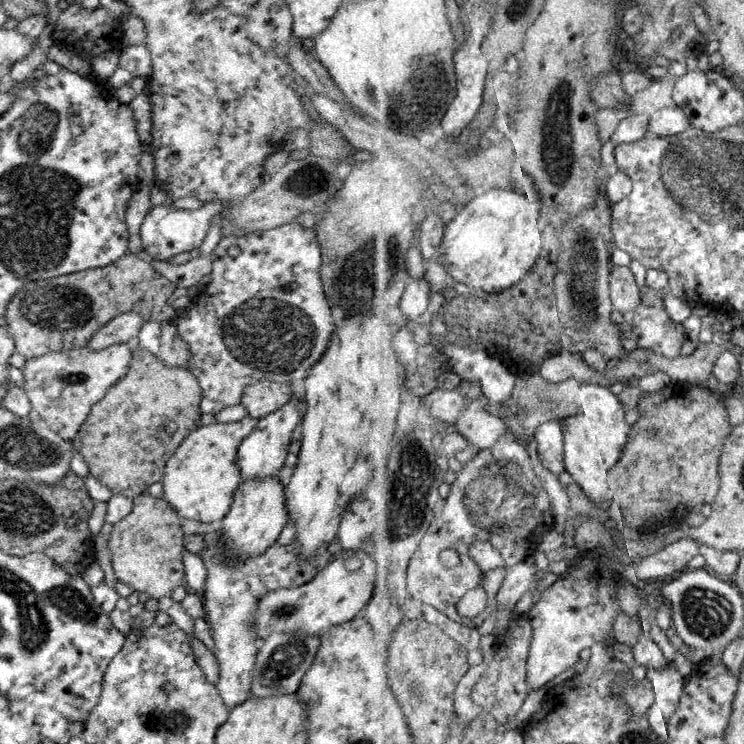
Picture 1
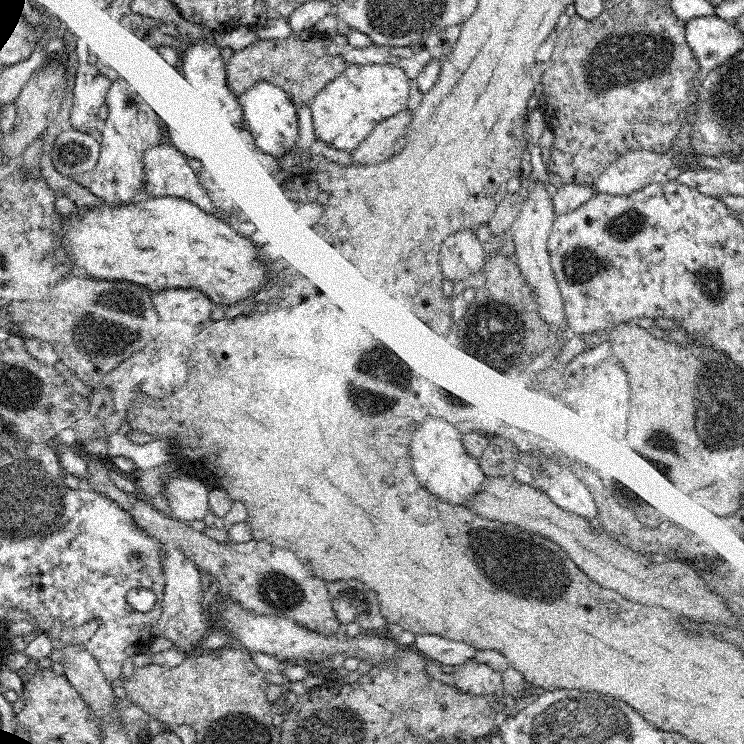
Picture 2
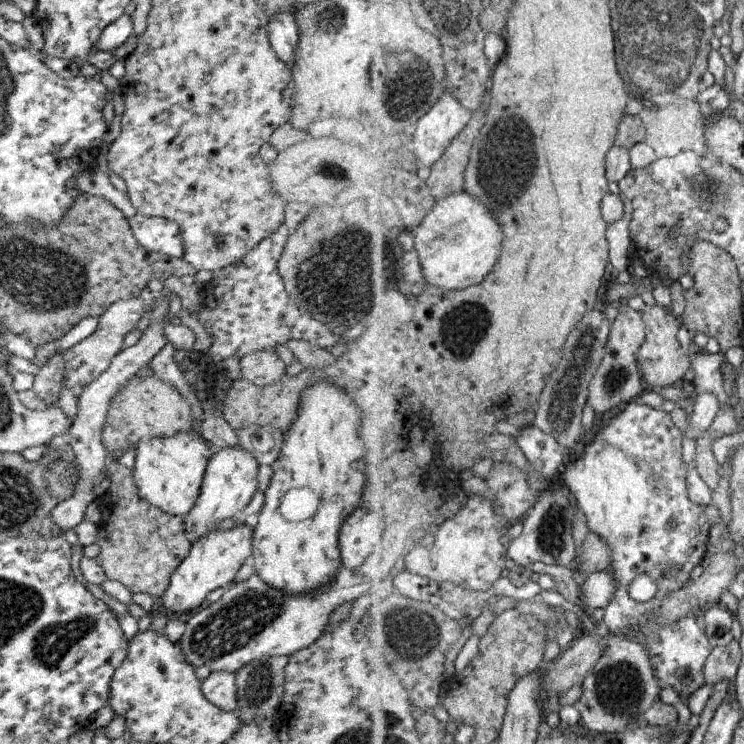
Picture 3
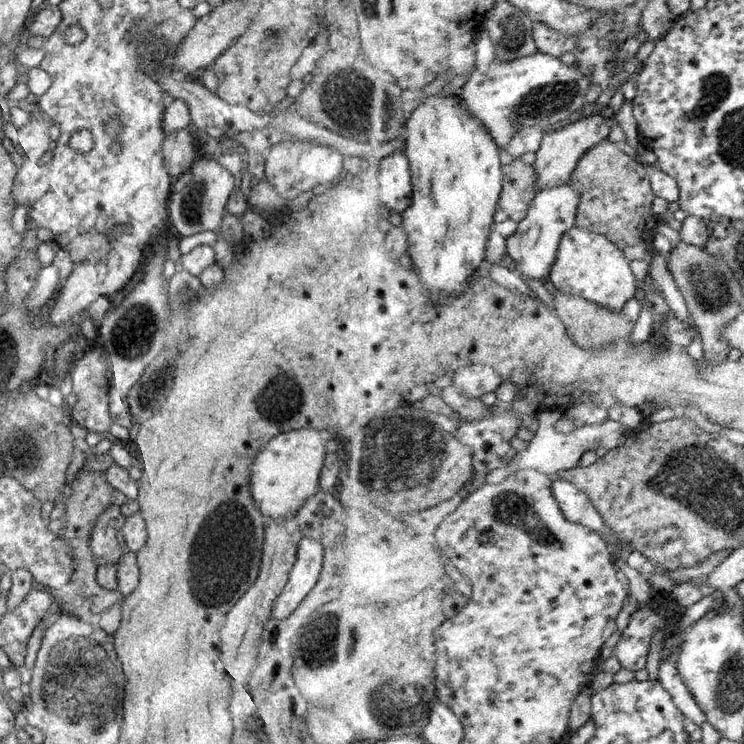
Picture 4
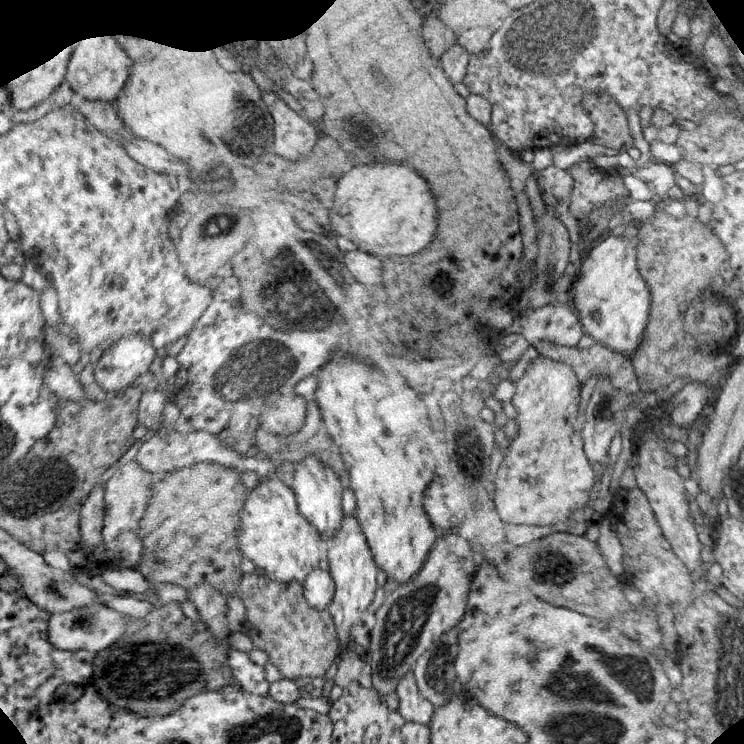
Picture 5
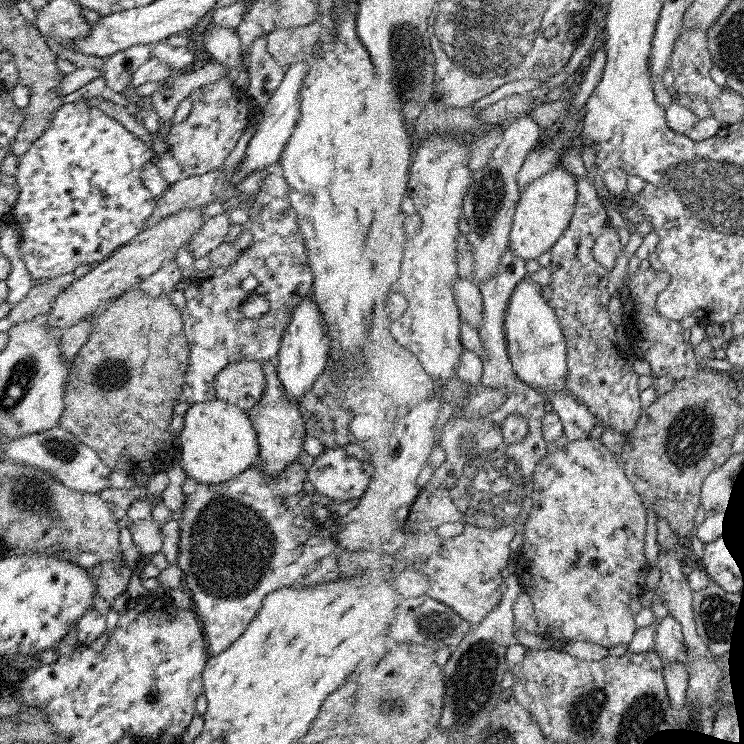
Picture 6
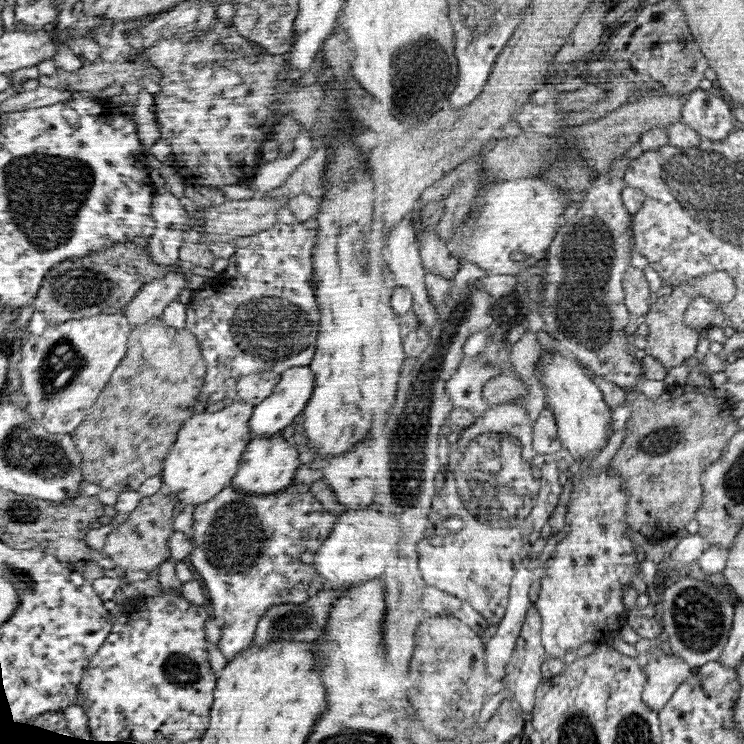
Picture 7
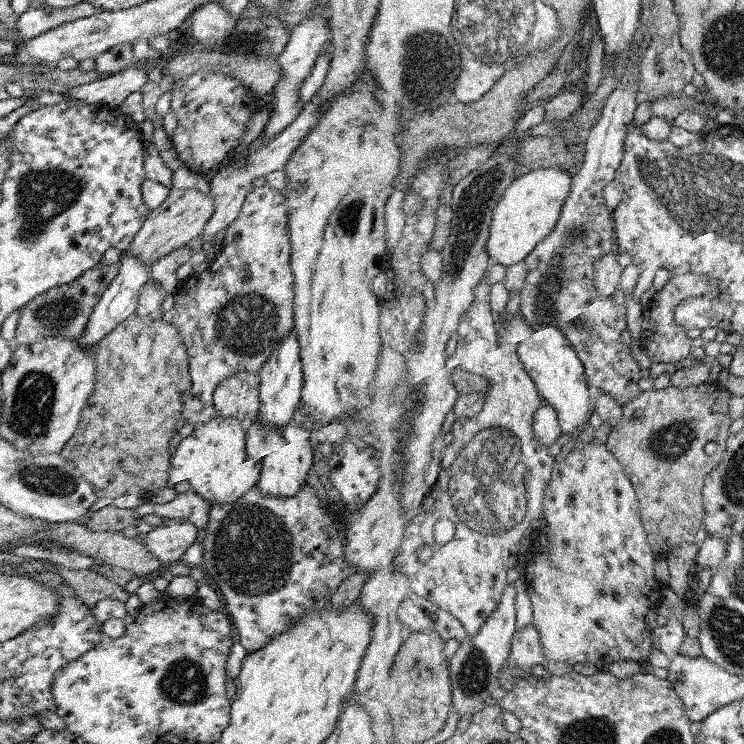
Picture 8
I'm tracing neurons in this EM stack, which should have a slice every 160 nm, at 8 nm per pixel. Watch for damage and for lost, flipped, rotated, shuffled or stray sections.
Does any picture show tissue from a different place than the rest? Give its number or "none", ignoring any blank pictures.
none

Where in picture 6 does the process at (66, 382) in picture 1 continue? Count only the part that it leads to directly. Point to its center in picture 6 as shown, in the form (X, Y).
(26, 399)

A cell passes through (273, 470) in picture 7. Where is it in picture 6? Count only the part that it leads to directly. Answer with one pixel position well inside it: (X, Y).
(279, 428)

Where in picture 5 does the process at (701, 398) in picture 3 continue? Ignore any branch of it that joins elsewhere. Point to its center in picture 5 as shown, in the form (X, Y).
(661, 177)

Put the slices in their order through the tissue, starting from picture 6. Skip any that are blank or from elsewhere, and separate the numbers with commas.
6, 8, 7, 1, 5, 3, 4, 2

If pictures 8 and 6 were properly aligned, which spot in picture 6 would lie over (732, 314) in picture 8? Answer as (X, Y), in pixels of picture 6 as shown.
(715, 308)

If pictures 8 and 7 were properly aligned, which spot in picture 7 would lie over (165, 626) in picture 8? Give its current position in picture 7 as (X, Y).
(156, 614)

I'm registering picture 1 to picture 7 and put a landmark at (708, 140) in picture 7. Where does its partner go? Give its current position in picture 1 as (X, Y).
(704, 123)

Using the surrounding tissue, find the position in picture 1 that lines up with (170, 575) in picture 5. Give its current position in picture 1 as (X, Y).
(92, 447)

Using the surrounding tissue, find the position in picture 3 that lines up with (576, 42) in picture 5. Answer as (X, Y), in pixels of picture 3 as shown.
(740, 211)

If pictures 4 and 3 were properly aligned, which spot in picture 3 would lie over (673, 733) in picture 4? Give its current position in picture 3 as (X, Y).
(41, 19)

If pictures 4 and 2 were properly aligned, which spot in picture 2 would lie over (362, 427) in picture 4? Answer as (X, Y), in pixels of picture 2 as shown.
(435, 401)

